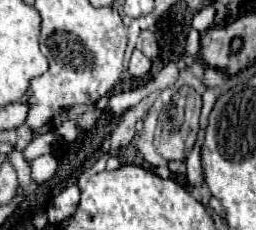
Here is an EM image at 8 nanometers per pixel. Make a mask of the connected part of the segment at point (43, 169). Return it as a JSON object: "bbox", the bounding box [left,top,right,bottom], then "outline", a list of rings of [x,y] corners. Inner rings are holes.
{"bbox":[32,155,58,183],"outline":[[[42,155],[42,157],[34,159],[34,161],[32,161],[32,179],[34,179],[36,183],[48,181],[48,179],[54,175],[56,165],[58,165],[58,163],[56,163],[56,159],[54,159],[52,155]]]}

